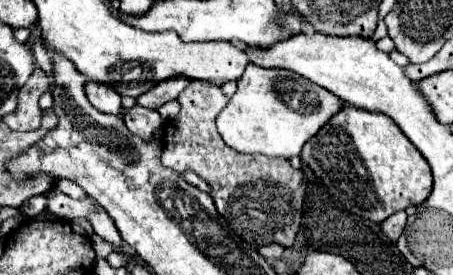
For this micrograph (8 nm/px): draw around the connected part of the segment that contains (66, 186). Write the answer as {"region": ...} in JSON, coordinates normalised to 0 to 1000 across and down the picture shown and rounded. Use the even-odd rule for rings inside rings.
{"region":[[[132,655],[128,669],[124,669],[124,684],[132,691],[132,698],[141,698],[141,705],[150,705],[150,713],[159,713],[159,720],[181,720],[181,713],[190,713],[185,705],[185,691],[168,669],[168,662],[159,662],[159,655]]]}

